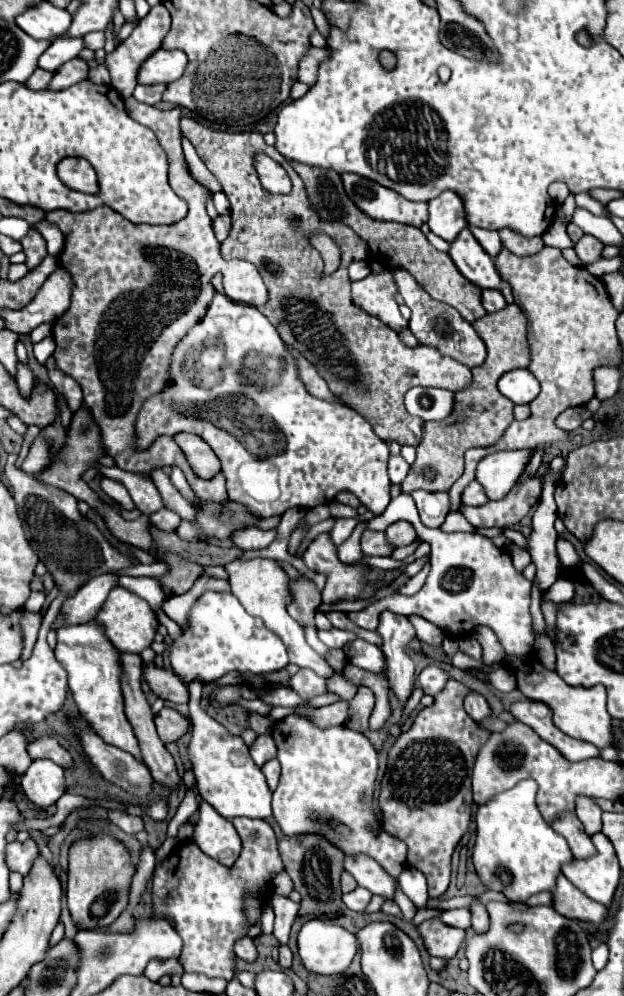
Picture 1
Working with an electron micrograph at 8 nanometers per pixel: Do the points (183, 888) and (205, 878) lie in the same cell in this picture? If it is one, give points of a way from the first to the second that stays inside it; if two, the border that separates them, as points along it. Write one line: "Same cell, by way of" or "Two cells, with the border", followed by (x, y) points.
Same cell, by way of (197, 891)

